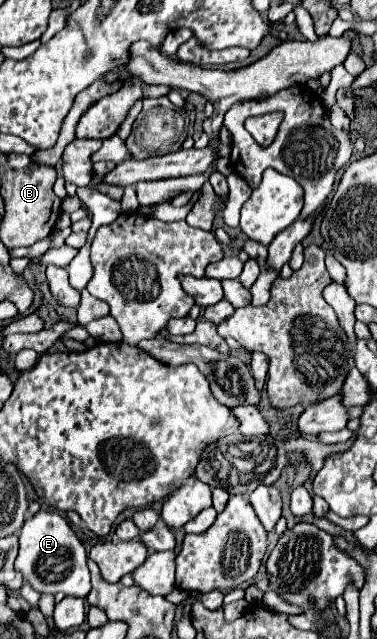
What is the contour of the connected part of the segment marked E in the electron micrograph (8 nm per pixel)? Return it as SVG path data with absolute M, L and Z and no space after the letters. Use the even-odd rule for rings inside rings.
M38 511L34 517L26 519L20 531L20 553L16 559L16 571L20 571L38 593L86 597L90 591L90 571L86 561L88 557L84 545L72 531L66 517L62 517L58 511Z

